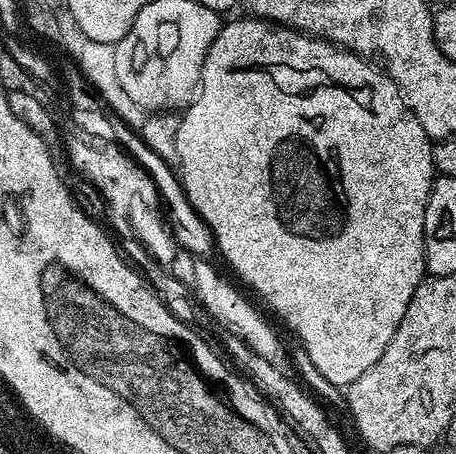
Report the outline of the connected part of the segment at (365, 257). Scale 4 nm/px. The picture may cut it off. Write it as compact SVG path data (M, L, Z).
M255 17L247 18L236 19L233 23L225 22L206 53L206 61L200 74L199 90L197 90L196 98L188 104L183 112L180 128L178 129L179 180L183 183L184 191L188 195L193 208L204 219L209 229L212 230L215 246L218 248L219 254L224 254L225 261L288 322L289 329L300 338L297 339L299 346L304 347L318 372L322 373L323 377L326 377L327 381L332 382L334 386L344 389L347 388L348 384L358 381L358 377L362 377L362 373L366 373L366 369L370 369L370 365L374 365L374 361L378 361L378 357L382 357L382 349L386 349L386 345L390 345L390 337L394 337L398 325L402 325L402 317L406 317L406 309L410 305L410 297L414 297L414 289L418 289L418 285L426 277L426 268L424 266L424 218L426 217L426 201L430 197L430 189L434 178L432 162L434 143L433 140L429 139L426 129L422 129L418 117L414 117L414 113L409 109L408 102L405 101L404 95L398 89L396 82L389 75L384 74L379 67L369 63L366 59L361 59L359 55L353 55L329 43L327 39L318 39L304 34L303 31L294 31L291 27L273 25L271 22Z

